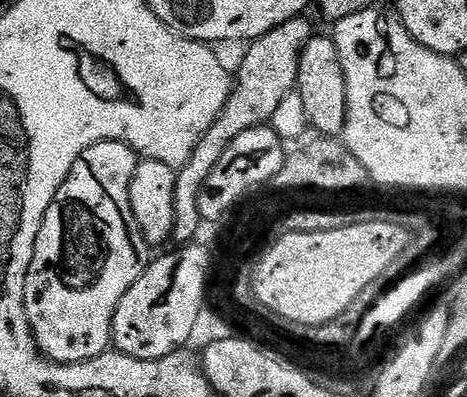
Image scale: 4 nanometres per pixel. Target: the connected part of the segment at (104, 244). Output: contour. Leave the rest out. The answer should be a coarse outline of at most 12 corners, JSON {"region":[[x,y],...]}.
{"region":[[91,145],[43,217],[27,269],[54,363],[110,350],[151,262],[131,213],[139,156]]}

